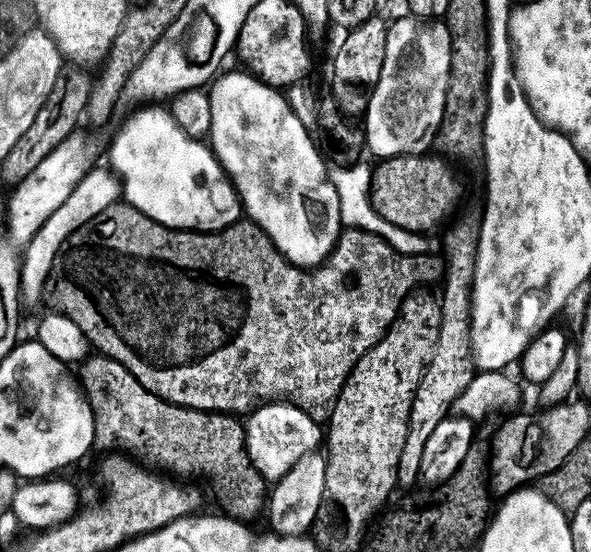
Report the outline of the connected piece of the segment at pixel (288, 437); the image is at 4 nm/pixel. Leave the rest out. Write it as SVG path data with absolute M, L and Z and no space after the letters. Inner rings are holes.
M295 403L265 404L268 404L265 408L260 408L252 417L247 417L248 453L265 480L278 482L291 468L298 466L302 458L313 455L319 449L316 448L319 444L321 447L322 432L320 436L320 428L316 425L315 418L311 416L313 413Z

